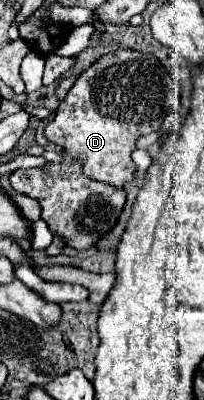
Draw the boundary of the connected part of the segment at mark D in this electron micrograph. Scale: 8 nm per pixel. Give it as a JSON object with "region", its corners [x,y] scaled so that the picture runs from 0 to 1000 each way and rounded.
{"region":[[[583,120],[377,195],[289,260],[260,305],[230,310],[221,345],[289,360],[348,395],[377,395],[426,445],[603,470],[652,450],[662,410],[642,405],[642,380],[662,375],[662,350],[779,325],[858,260],[858,205],[819,170],[740,135]]]}

